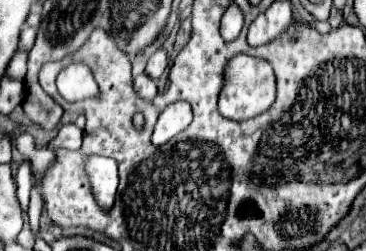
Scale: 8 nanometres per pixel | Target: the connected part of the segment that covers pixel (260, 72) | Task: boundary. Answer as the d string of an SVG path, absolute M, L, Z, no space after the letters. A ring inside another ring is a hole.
M238 55L226 67L226 85L218 99L218 111L232 121L246 121L252 119L272 107L276 99L276 75L272 65L258 57Z

